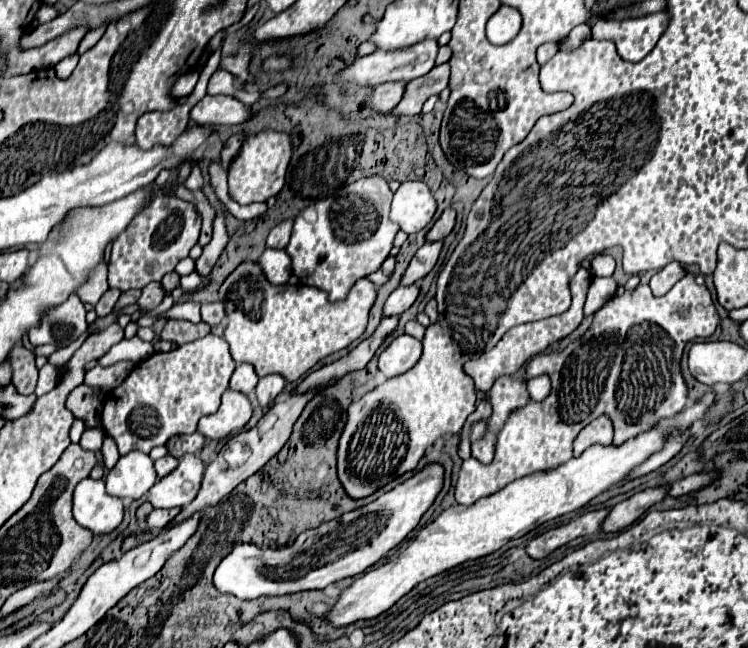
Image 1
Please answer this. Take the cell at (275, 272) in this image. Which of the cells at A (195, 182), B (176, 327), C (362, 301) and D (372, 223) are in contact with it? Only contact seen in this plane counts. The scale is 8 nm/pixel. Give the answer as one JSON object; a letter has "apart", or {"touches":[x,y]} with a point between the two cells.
{"A":"apart","B":"apart","C":{"touches":[266,278]},"D":{"touches":[290,260]}}

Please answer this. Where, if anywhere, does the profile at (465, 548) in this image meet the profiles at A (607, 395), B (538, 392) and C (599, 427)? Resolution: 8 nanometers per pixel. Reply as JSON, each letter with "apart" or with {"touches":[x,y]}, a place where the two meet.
{"A":{"touches":[513,481]},"B":"apart","C":{"touches":[591,445]}}

